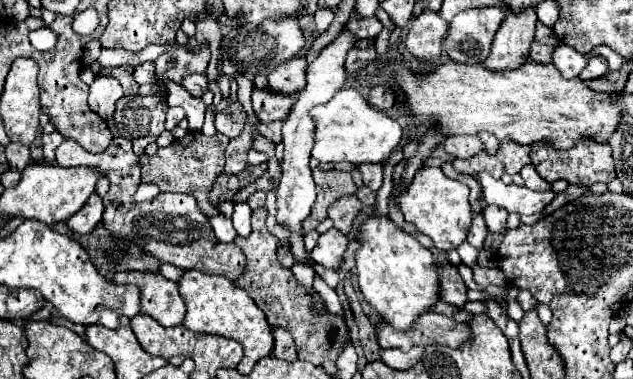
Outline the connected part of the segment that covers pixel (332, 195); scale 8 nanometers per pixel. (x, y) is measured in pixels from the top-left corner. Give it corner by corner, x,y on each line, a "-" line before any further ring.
313,168
313,178
317,184
317,200
309,218
305,218
305,230
317,228
317,224
327,218
327,210
333,202
337,202
337,198
357,192
357,186
349,172
325,172
321,168

